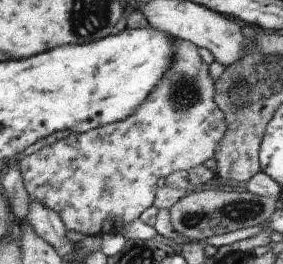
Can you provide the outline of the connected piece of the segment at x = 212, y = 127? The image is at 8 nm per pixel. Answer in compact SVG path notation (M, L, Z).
M176 38L176 49L179 55L172 63L171 70L132 117L83 134L72 132L66 139L45 146L20 161L20 171L32 197L54 209L66 223L69 232L76 231L87 236L120 232L155 205L160 179L178 170L190 171L196 165L216 157L228 125L214 101L214 80L208 71L209 65L200 58L196 44L189 40Z

